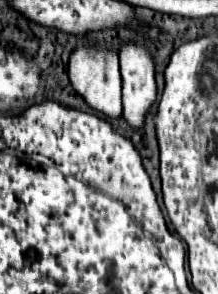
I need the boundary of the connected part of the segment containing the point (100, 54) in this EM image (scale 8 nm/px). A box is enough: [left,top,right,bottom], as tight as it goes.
[69,47,121,119]

